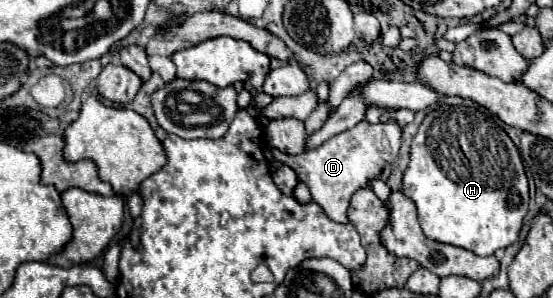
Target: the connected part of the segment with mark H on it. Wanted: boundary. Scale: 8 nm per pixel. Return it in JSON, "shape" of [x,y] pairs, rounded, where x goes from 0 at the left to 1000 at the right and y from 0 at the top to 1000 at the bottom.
{"shape":[[[796,352],[767,393],[745,466],[727,648],[752,688],[759,762],[774,802],[825,822],[861,856],[893,856],[897,836],[933,815],[955,715],[955,601],[933,487],[890,386],[839,352]]]}

